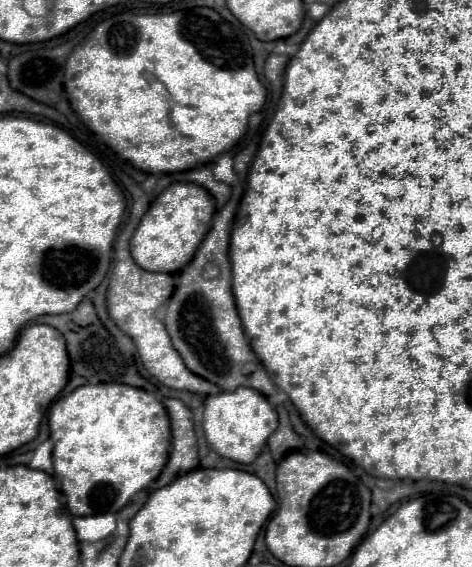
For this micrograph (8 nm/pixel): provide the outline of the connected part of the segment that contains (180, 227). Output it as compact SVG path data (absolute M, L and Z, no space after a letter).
M171 183L149 207L131 237L131 257L149 271L175 273L187 265L203 241L215 213L211 193L195 183Z

